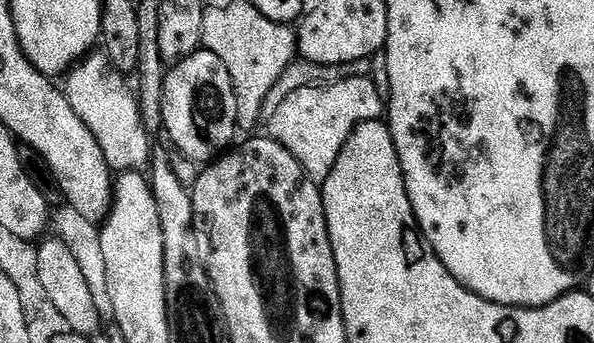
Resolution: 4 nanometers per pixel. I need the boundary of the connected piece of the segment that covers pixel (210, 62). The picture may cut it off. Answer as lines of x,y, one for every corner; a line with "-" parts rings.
203,47
188,59
181,61
179,65
173,66
165,74
163,83
163,123
165,125
165,136
170,136
171,143
169,142
169,144
175,150
178,148
190,161
213,162
235,144
234,136
240,131
234,84
231,83
228,75
228,67
224,67
224,63
220,63
220,59
215,53
211,53
209,49

